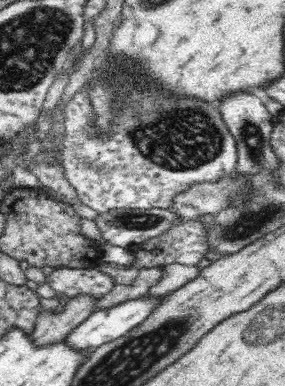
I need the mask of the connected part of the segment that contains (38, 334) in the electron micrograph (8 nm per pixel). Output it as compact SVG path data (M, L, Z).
M78 295L68 297L68 301L62 302L55 310L42 310L31 335L34 344L43 346L64 340L77 325L95 312L98 301L92 295Z

